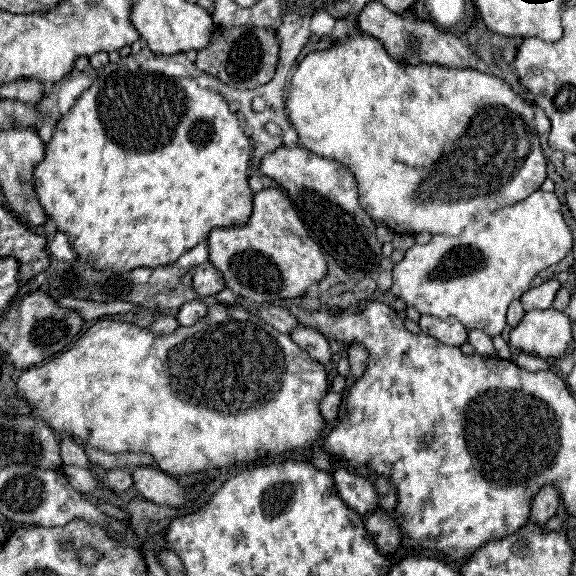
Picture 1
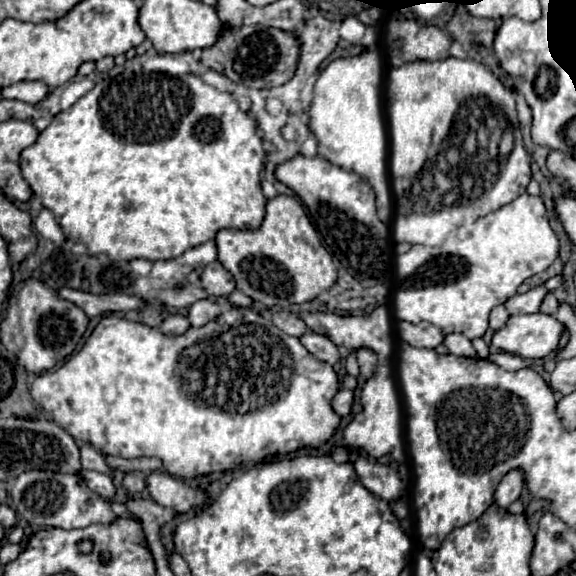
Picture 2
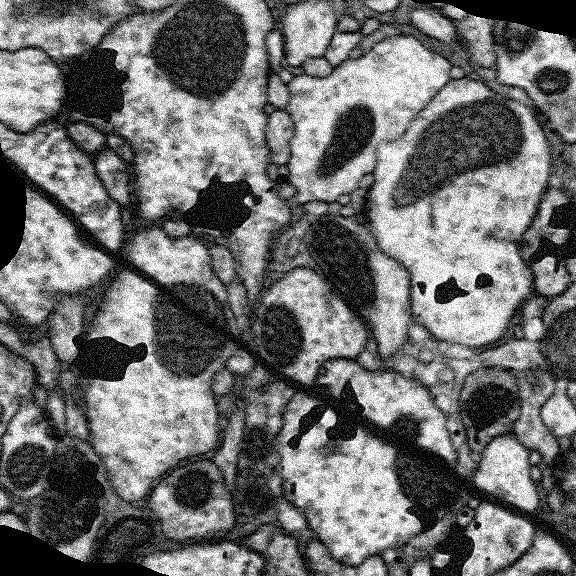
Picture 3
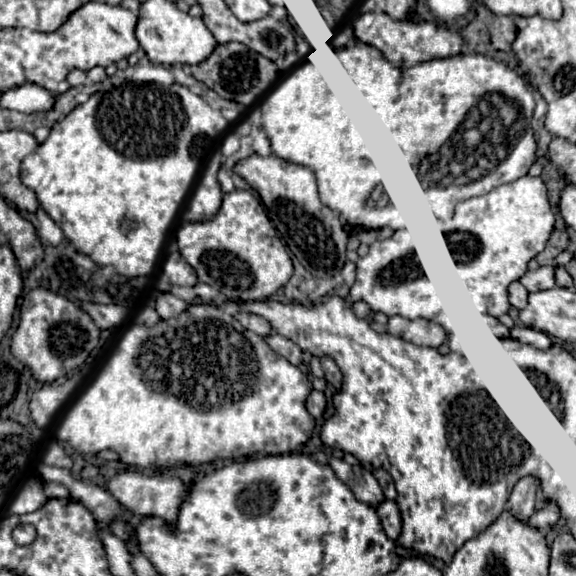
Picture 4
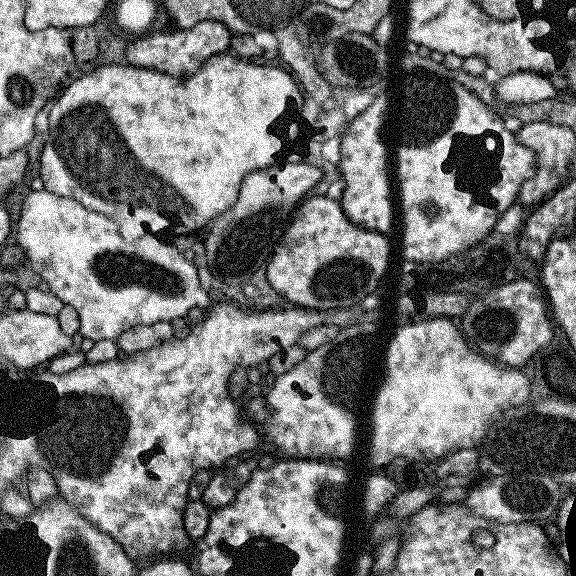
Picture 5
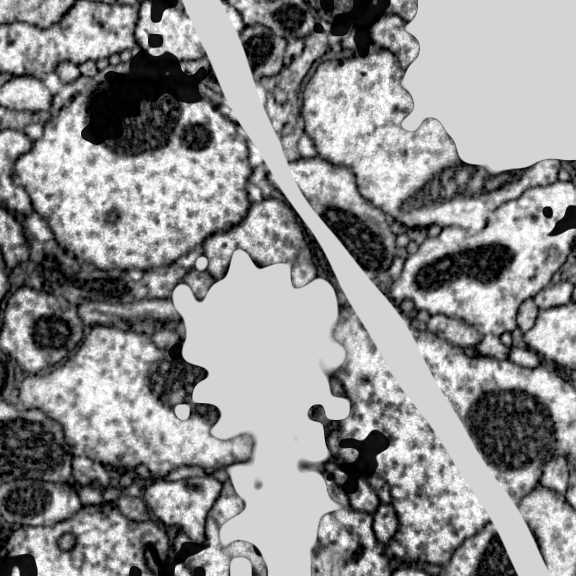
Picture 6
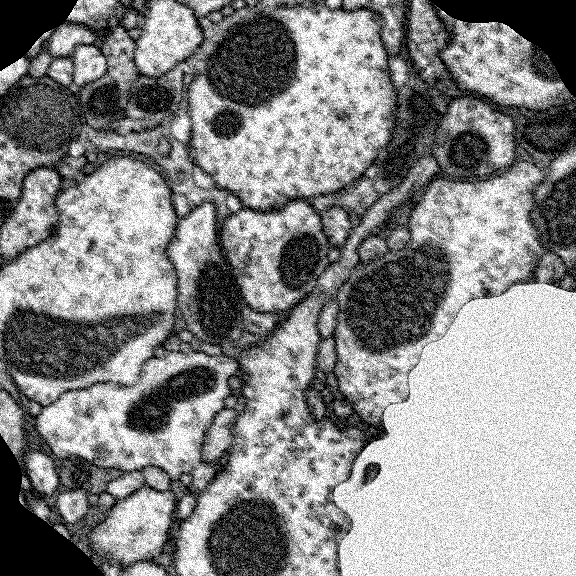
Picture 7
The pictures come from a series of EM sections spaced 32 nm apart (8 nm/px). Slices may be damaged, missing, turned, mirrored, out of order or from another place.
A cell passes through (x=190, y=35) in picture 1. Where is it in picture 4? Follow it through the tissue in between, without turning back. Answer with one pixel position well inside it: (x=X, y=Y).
(x=167, y=36)

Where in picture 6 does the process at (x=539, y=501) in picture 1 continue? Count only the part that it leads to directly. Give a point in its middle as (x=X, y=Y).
(x=554, y=478)

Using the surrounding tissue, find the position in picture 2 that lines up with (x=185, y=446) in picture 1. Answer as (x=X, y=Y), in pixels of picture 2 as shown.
(x=192, y=449)

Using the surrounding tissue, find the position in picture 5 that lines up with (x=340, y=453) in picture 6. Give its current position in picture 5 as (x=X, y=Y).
(x=238, y=448)

